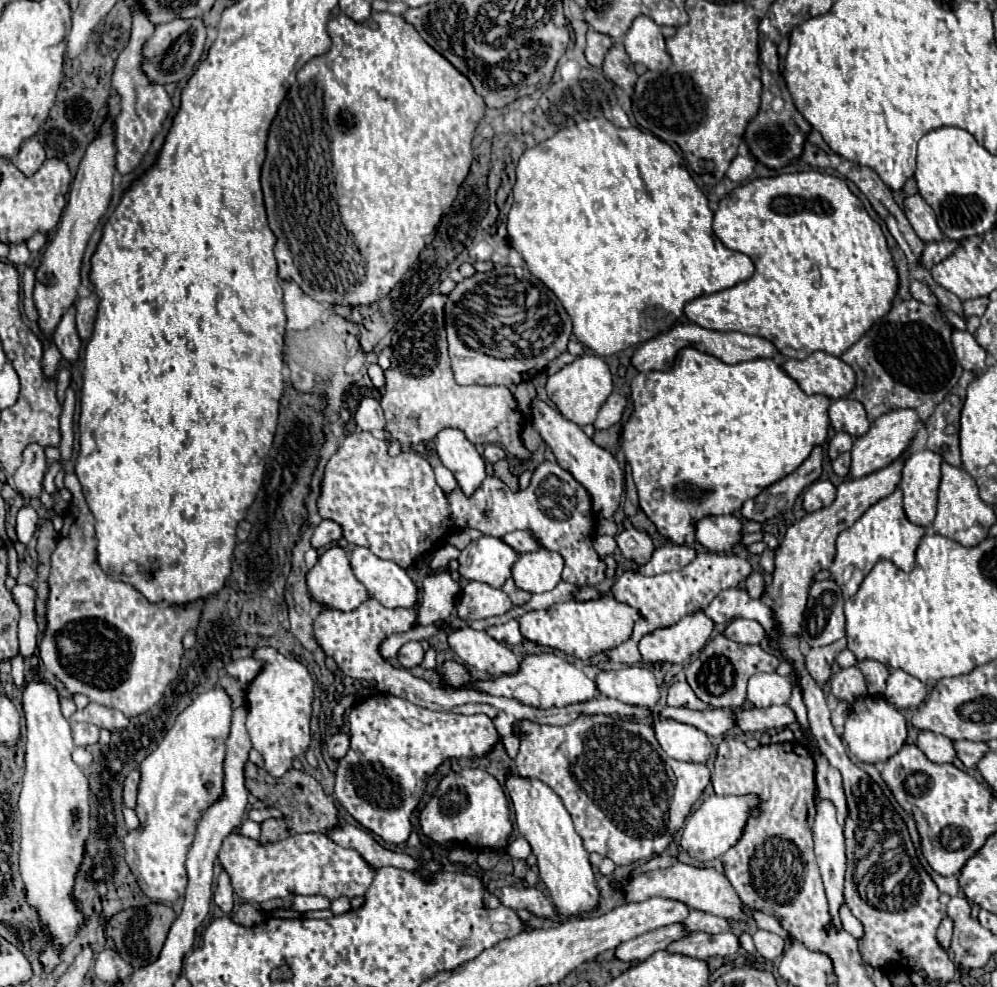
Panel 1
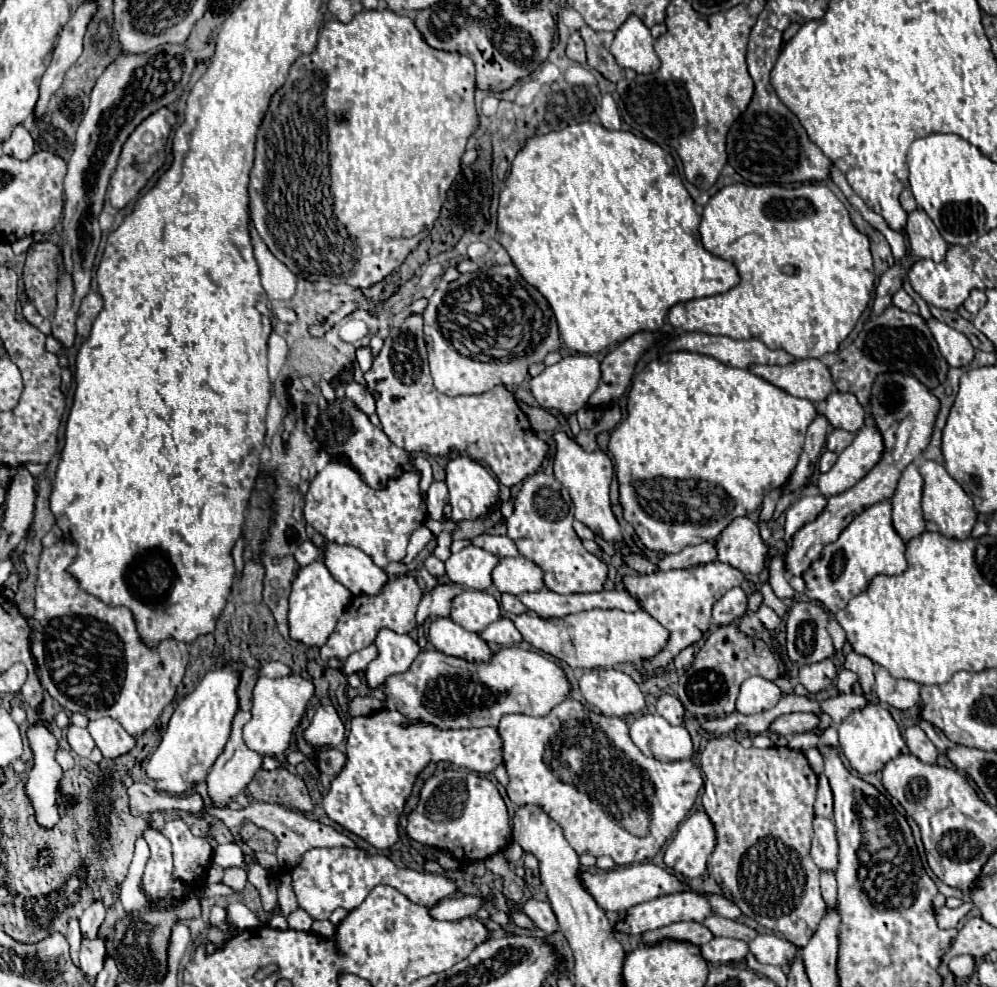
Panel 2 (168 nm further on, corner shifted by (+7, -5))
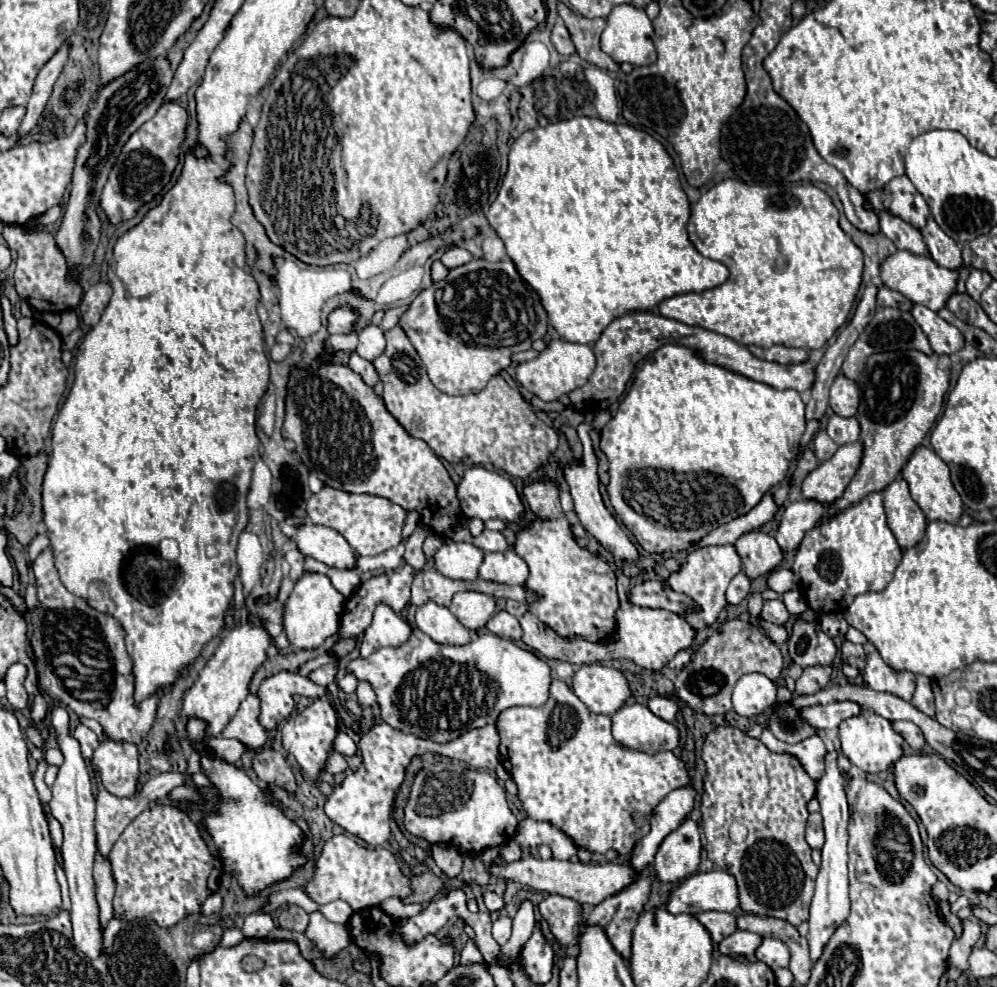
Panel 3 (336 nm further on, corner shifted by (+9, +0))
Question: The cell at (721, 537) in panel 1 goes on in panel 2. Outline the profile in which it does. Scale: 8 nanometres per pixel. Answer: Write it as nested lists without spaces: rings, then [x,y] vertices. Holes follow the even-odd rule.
[[[736,518],[716,542],[718,560],[744,574],[760,574],[768,562],[768,546],[750,518]]]

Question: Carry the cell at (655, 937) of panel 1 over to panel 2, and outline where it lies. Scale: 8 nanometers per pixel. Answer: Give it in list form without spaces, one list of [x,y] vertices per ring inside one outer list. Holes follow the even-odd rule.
[[[674,922],[670,926],[664,926],[664,928],[642,934],[642,944],[656,944],[664,938],[688,940],[696,946],[702,946],[702,944],[710,942],[714,938],[714,934],[710,934],[710,930],[706,930],[706,926],[698,924],[698,922]]]

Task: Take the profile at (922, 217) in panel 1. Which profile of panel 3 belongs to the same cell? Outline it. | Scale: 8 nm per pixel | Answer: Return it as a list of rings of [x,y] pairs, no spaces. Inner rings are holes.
[[[928,217],[926,227],[920,229],[922,239],[932,255],[932,259],[946,269],[958,269],[962,265],[962,257],[960,257],[960,249],[956,245],[956,241],[952,241],[938,225],[932,217]]]

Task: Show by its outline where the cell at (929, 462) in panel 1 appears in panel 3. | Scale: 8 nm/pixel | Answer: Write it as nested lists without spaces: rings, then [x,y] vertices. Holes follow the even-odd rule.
[[[902,477],[884,489],[884,509],[888,527],[892,529],[898,545],[902,549],[916,545],[916,541],[920,541],[924,535],[926,519],[920,507],[914,503],[908,483]]]

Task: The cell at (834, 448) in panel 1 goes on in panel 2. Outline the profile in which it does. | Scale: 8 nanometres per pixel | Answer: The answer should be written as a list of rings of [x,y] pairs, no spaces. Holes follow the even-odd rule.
[[[836,428],[836,430],[832,430],[832,434],[826,440],[826,448],[832,450],[832,452],[836,452],[836,454],[840,454],[846,446],[852,444],[852,440],[854,440],[854,434]]]

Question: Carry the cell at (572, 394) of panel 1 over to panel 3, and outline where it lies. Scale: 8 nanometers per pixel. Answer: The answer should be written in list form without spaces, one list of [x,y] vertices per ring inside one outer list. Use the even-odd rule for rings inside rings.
[[[552,339],[548,343],[546,351],[542,351],[536,359],[520,363],[516,367],[516,381],[524,389],[528,389],[536,397],[540,397],[542,401],[556,401],[562,395],[568,395],[574,389],[584,387],[588,377],[592,375],[594,367],[596,367],[596,359],[594,359],[594,353],[588,345],[570,343],[570,341],[562,341],[562,339]]]

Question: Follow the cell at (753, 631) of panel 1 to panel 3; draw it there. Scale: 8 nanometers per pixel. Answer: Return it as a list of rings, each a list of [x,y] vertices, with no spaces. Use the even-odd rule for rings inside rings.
[[[778,599],[778,601],[764,601],[764,609],[760,613],[760,617],[768,623],[774,623],[774,625],[784,625],[788,619],[790,619],[790,613],[788,609],[784,607],[784,603]]]

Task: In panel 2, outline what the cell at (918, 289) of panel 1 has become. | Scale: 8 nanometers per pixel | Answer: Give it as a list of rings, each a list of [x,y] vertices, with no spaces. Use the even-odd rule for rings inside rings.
[[[898,290],[898,292],[892,296],[892,304],[894,304],[896,308],[900,308],[900,310],[906,310],[906,312],[914,312],[914,314],[918,314],[918,306],[916,306],[916,302],[914,302],[904,290]]]

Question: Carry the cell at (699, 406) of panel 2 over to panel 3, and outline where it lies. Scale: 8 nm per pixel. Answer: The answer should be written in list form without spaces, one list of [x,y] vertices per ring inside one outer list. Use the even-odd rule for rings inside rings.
[[[664,345],[646,357],[646,361],[636,371],[630,393],[620,403],[616,415],[602,427],[600,449],[606,453],[606,457],[610,461],[610,483],[608,483],[610,503],[614,507],[616,515],[632,531],[632,535],[636,537],[636,541],[642,545],[642,549],[646,553],[686,551],[692,545],[692,541],[698,541],[700,537],[708,535],[712,529],[748,513],[762,499],[762,495],[768,493],[770,487],[778,485],[786,477],[790,463],[794,461],[794,457],[798,453],[798,443],[800,443],[804,429],[806,429],[804,401],[800,399],[798,391],[794,391],[794,389],[778,391],[766,383],[748,379],[740,373],[734,373],[734,371],[724,369],[720,365],[714,365],[714,363],[708,363],[704,357],[698,355],[696,349],[690,349],[684,345]]]

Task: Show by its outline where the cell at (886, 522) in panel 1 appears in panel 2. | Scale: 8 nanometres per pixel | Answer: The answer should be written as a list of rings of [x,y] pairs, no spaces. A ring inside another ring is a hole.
[[[878,502],[870,508],[866,508],[862,514],[858,514],[838,536],[836,542],[826,544],[822,548],[822,554],[818,560],[810,564],[810,568],[802,574],[806,588],[804,594],[812,602],[820,602],[828,612],[836,614],[838,610],[846,608],[846,604],[862,594],[866,586],[872,582],[874,576],[886,574],[886,576],[898,576],[906,570],[906,558],[904,540],[896,534],[890,518],[892,506],[890,502]]]

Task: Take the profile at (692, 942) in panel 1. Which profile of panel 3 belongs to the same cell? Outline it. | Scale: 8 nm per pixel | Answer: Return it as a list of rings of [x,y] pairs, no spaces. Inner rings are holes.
[[[734,931],[726,939],[718,943],[718,951],[722,955],[744,955],[744,957],[754,957],[756,945],[760,945],[762,937],[756,933],[748,931]]]

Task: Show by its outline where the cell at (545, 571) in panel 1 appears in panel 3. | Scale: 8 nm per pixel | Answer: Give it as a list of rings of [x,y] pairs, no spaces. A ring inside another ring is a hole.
[[[506,549],[502,553],[486,553],[480,565],[480,577],[506,585],[524,585],[528,579],[528,565],[516,551]]]

